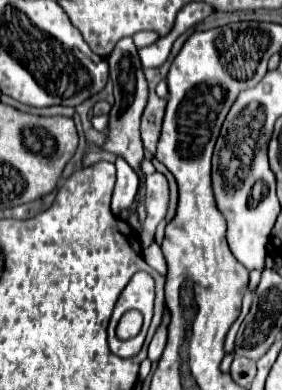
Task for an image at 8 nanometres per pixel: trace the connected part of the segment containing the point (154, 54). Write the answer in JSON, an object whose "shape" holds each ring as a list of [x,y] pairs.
{"shape":[[[153,43],[153,45],[149,45],[149,47],[143,47],[143,49],[139,51],[139,55],[141,55],[143,67],[161,67],[161,65],[167,61],[167,57],[169,57],[169,53],[157,51],[157,43]]]}

